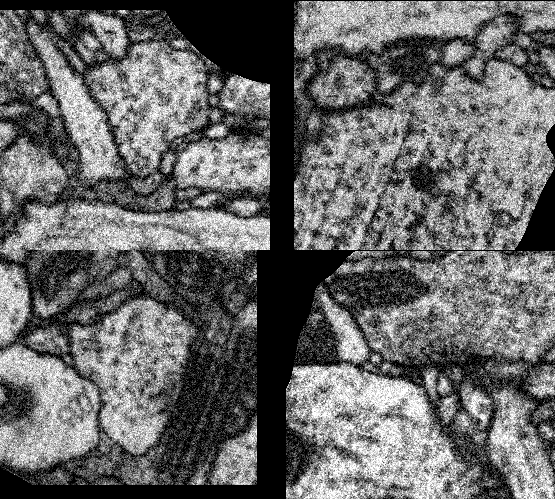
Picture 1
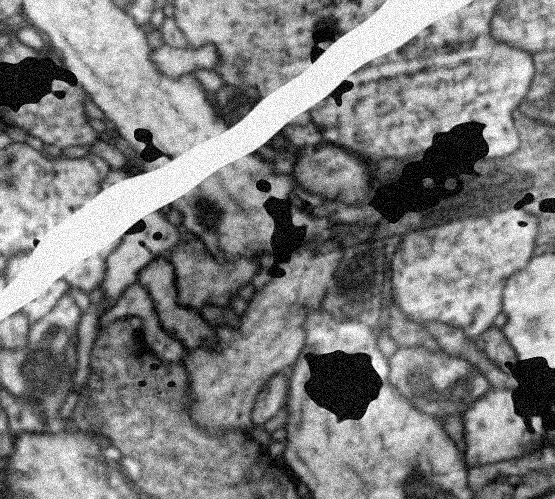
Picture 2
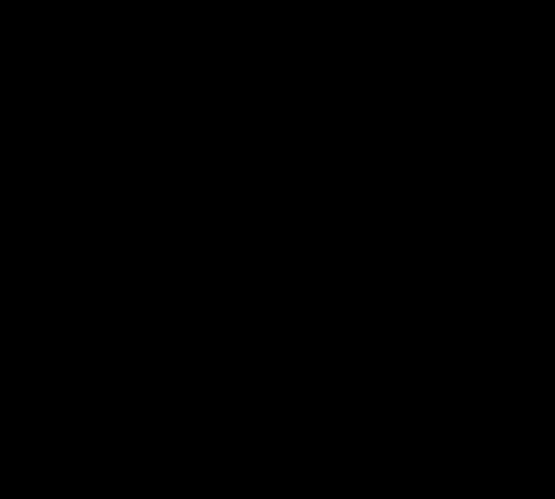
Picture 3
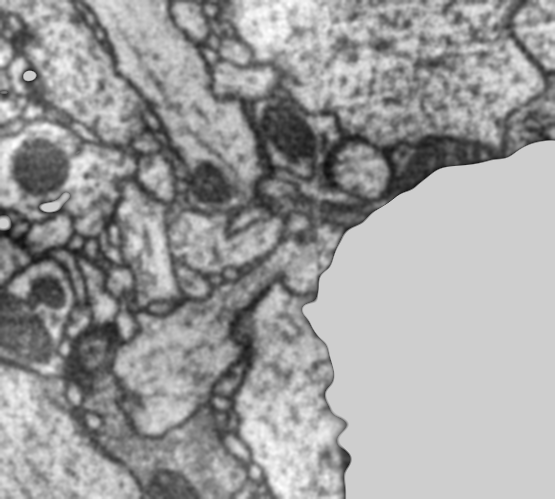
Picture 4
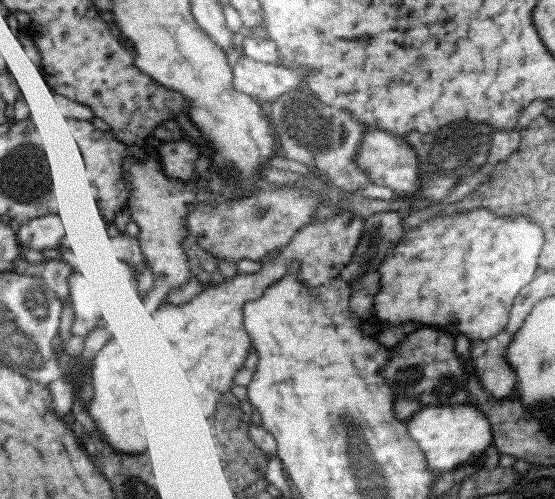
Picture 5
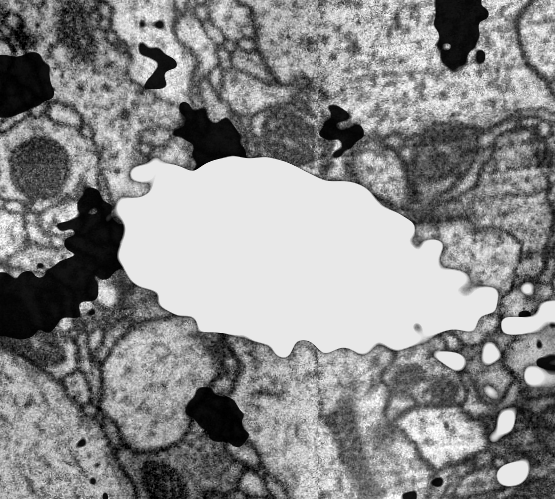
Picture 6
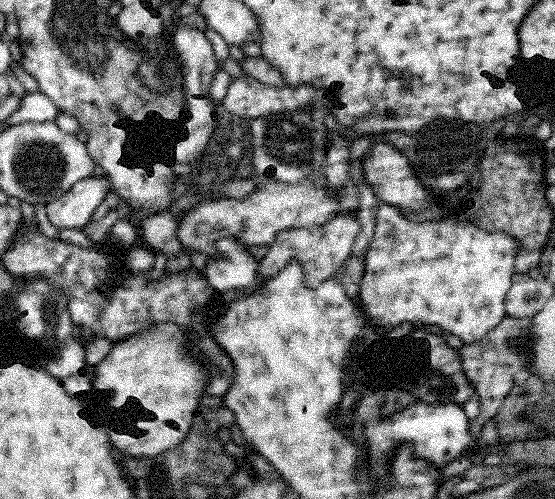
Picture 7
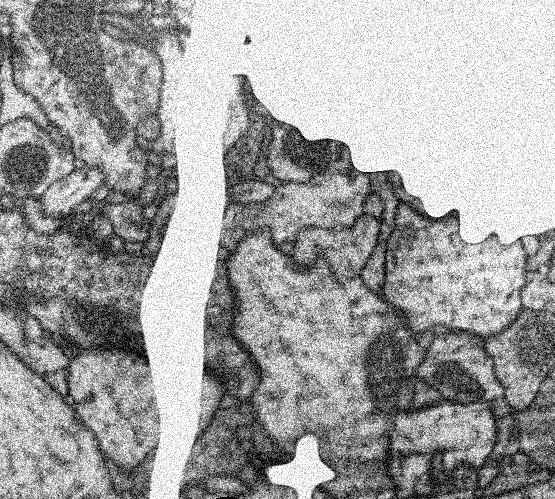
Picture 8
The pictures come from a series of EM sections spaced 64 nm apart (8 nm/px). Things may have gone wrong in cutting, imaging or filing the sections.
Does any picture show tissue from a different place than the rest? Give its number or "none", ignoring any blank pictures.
none

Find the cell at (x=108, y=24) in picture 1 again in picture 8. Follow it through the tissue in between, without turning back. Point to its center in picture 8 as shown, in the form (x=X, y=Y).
(x=62, y=200)

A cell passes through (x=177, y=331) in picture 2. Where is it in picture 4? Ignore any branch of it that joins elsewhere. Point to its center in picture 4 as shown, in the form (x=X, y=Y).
(x=145, y=246)

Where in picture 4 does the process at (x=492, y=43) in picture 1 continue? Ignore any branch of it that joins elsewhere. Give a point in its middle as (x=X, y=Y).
(x=250, y=84)

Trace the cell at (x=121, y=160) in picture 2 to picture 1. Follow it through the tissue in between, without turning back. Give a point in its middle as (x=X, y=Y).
(x=143, y=186)

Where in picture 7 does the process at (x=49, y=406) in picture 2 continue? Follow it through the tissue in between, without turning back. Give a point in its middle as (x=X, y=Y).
(x=36, y=316)

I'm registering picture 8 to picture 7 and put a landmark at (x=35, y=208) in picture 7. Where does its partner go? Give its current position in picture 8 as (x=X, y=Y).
(x=16, y=207)

